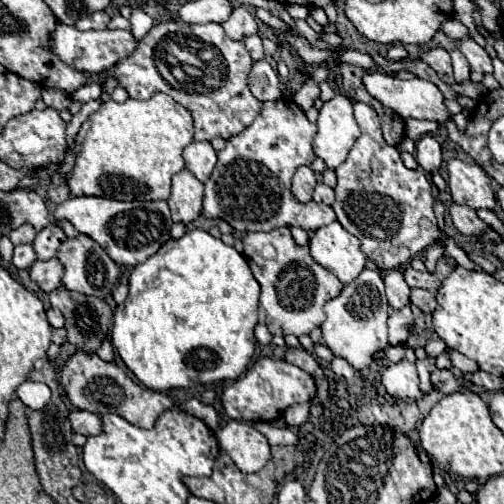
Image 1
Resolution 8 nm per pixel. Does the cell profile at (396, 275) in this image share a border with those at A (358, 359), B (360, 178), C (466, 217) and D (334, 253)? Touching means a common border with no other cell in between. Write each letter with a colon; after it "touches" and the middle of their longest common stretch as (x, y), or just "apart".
A: touches (385, 292)
B: touches (392, 269)
C: apart
D: apart

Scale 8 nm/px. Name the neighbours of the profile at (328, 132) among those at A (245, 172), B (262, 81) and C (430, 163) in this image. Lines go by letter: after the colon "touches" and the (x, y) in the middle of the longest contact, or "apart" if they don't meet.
A: touches (314, 139)
B: apart
C: apart

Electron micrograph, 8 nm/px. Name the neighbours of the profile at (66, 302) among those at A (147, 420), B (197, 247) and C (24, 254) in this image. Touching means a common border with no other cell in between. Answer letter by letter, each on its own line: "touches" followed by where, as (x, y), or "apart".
A: touches (86, 352)
B: touches (111, 322)
C: apart

